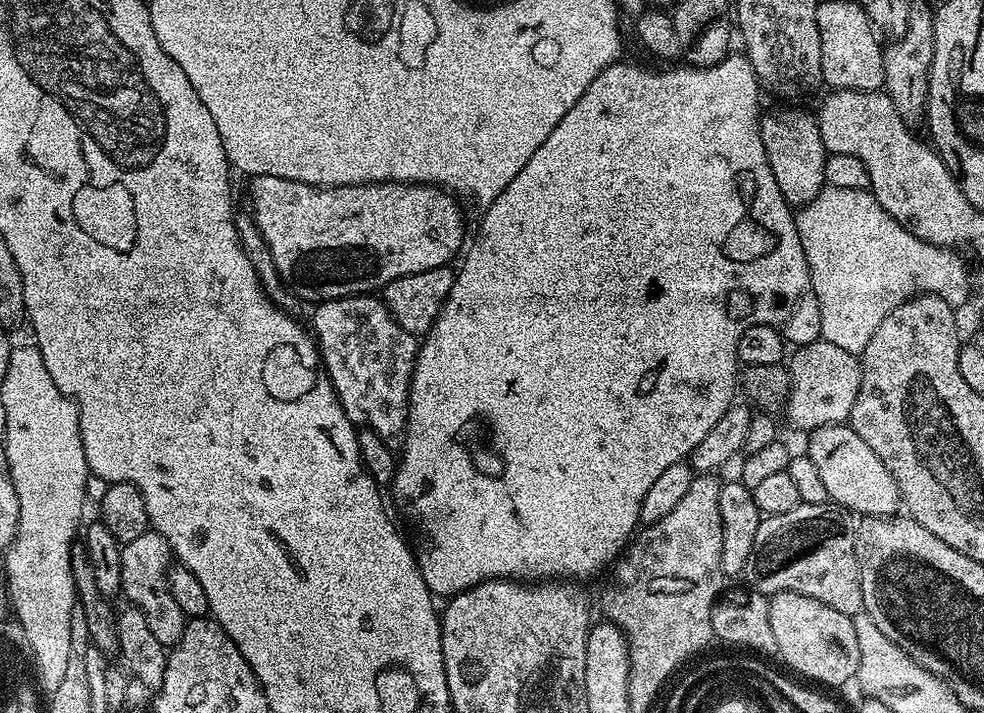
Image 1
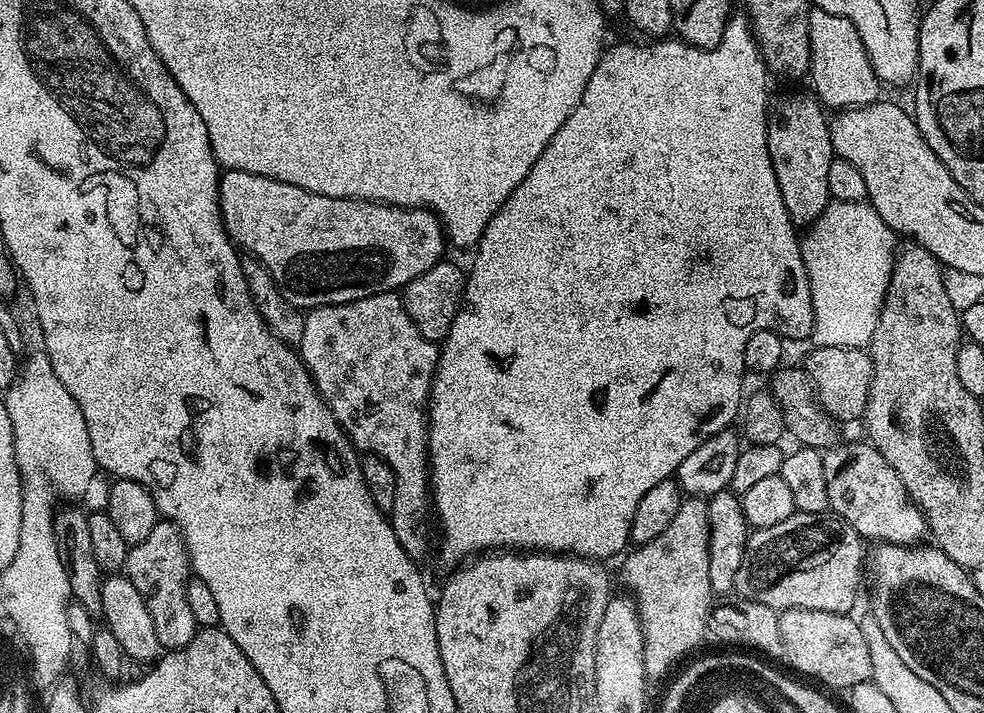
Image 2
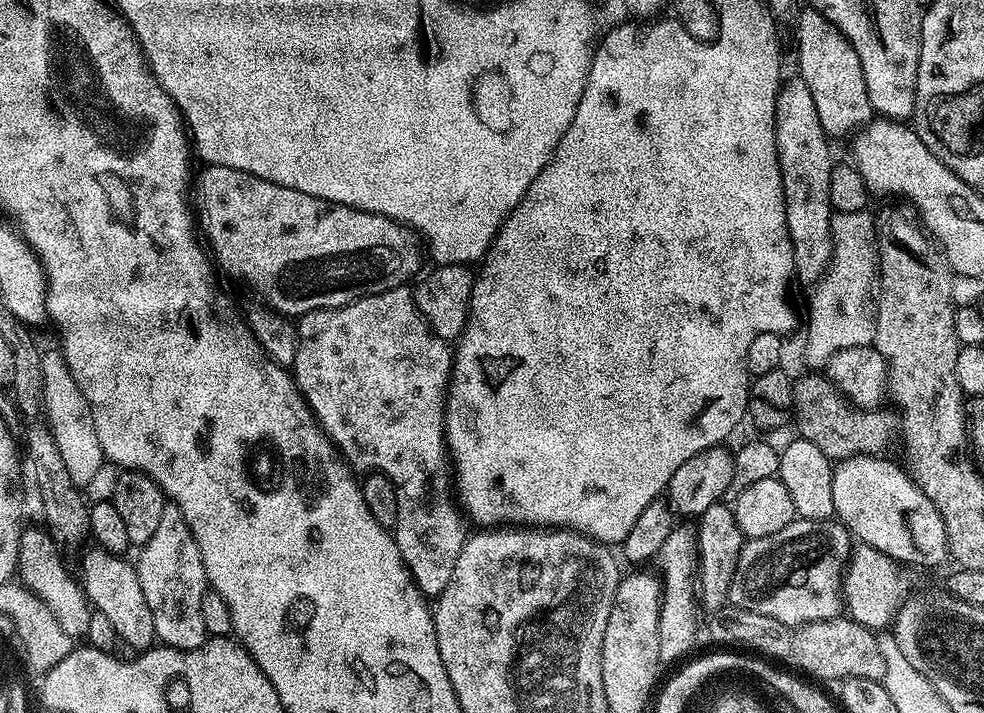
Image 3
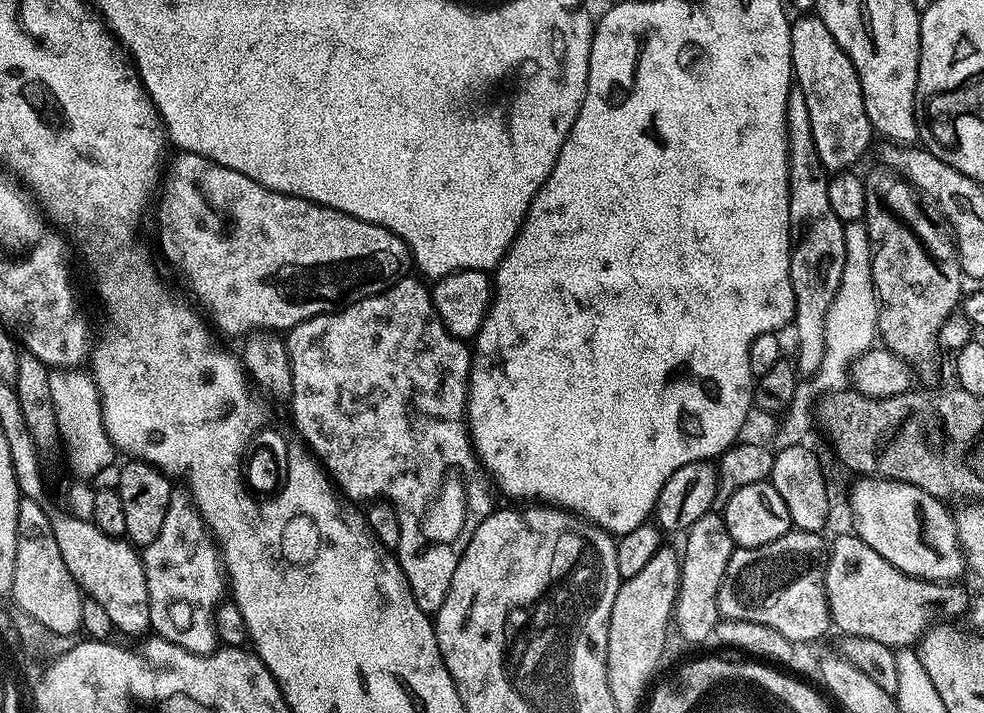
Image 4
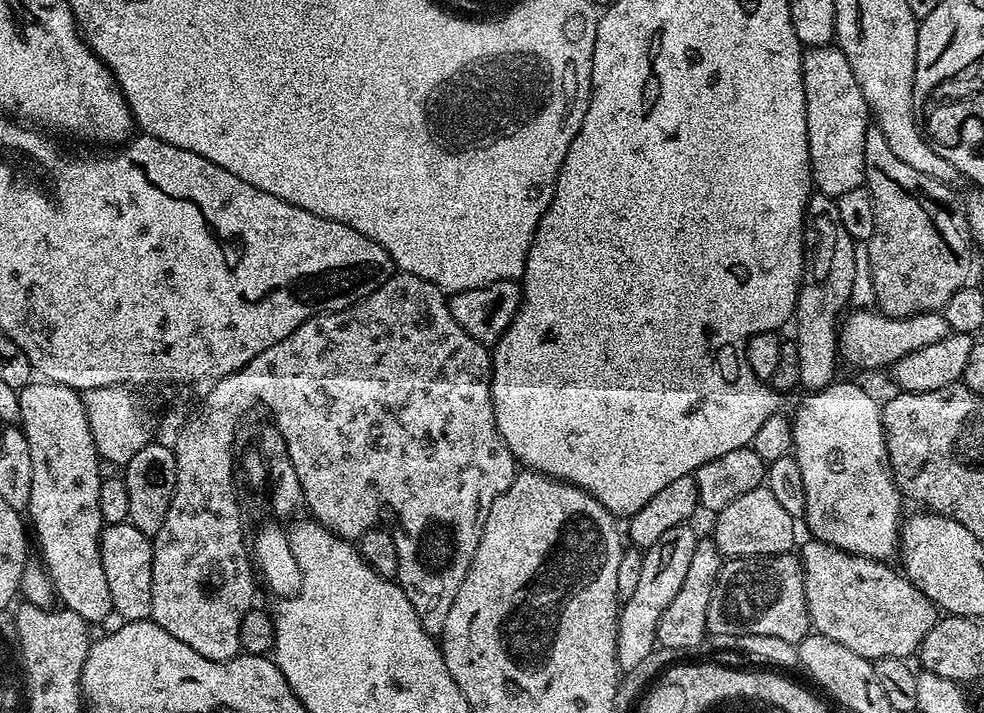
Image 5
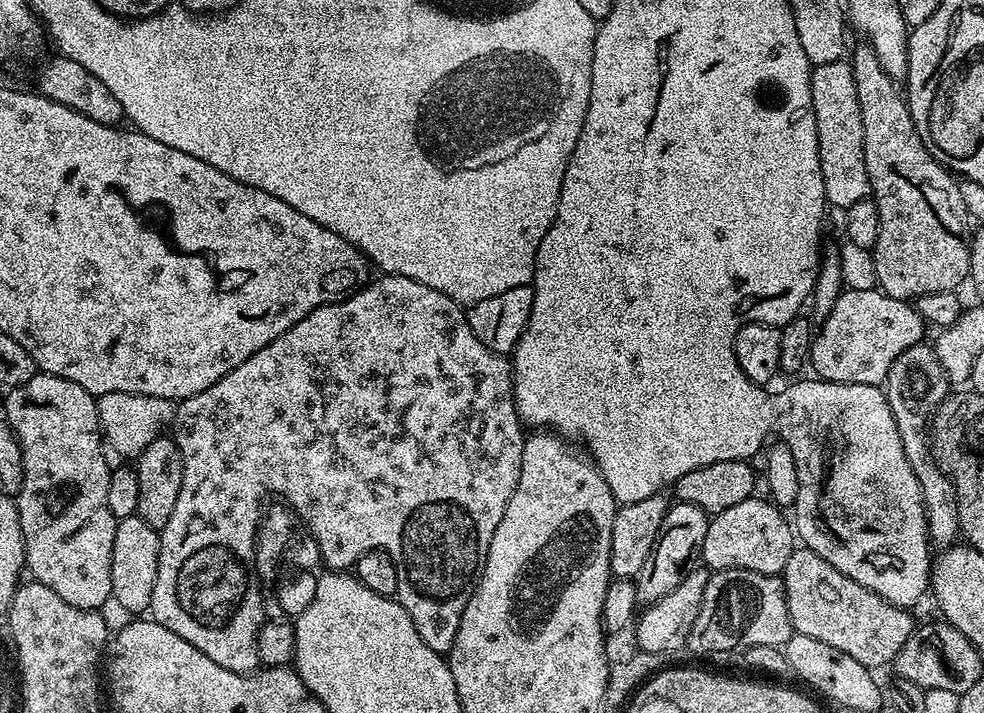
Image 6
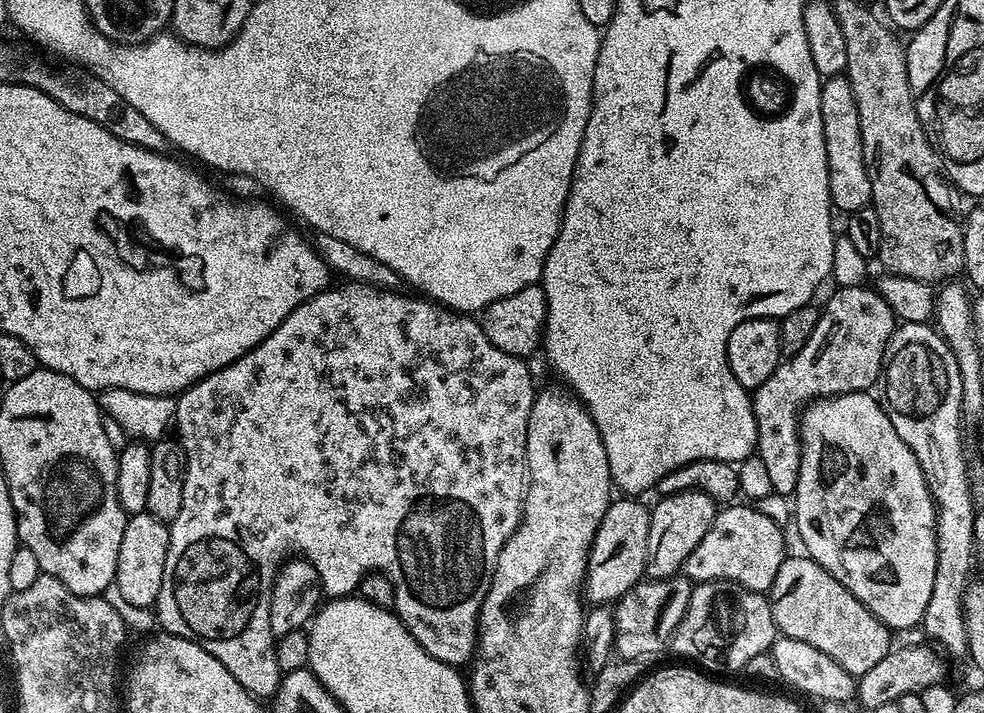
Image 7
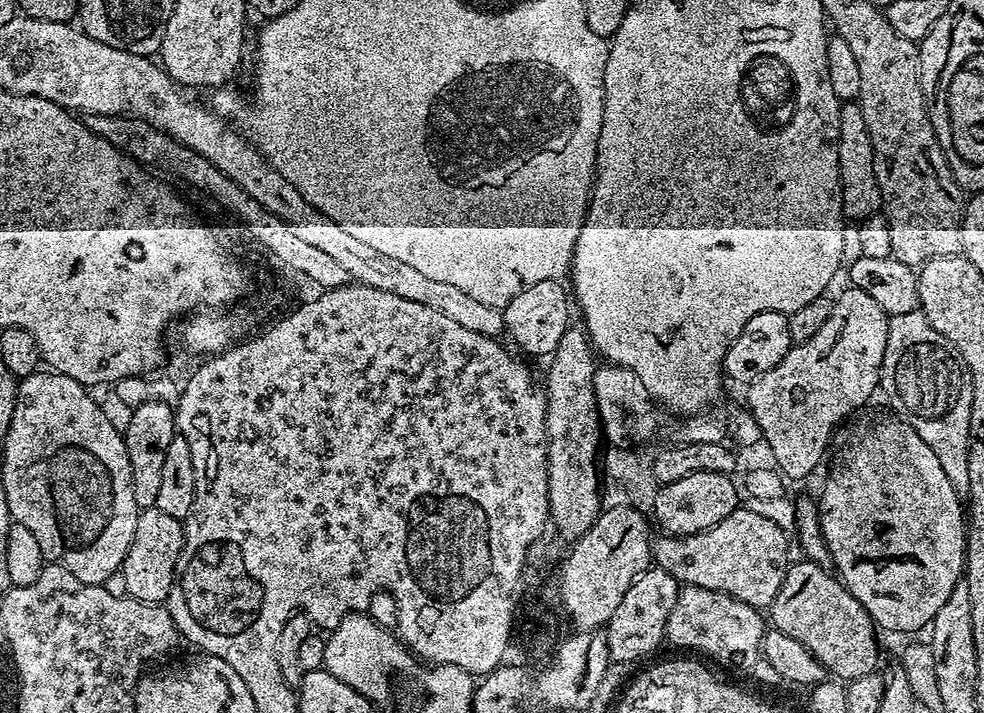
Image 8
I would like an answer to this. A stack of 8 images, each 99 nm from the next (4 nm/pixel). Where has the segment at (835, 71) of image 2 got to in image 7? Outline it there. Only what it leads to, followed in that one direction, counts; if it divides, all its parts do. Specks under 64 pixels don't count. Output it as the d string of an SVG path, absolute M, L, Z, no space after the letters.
M847 75L827 77L821 83L822 130L826 138L826 162L830 174L830 194L832 203L844 214L857 212L860 208L869 207L872 203L870 174L864 161L862 146L862 126L858 118L858 102L854 102L854 90Z

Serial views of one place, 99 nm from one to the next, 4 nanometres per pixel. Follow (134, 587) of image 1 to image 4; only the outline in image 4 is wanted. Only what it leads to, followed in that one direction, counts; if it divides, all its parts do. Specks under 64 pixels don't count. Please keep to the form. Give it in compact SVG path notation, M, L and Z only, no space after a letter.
M188 490L173 491L170 506L166 506L166 519L162 522L162 530L158 538L142 549L144 573L146 574L146 590L150 598L151 631L163 638L190 650L199 656L208 656L216 651L216 609L226 592L226 576L222 571L222 556L218 551L217 541L209 527L204 523L204 515Z

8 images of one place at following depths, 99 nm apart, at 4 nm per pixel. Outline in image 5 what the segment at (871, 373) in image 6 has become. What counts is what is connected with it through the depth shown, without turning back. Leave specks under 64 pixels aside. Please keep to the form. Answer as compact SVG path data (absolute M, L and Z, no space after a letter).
M852 310L848 314L838 328L838 349L839 355L856 368L887 369L906 354L922 350L922 346L934 346L934 342L942 342L942 338L950 335L943 311L919 312L913 316L888 316L879 310Z

